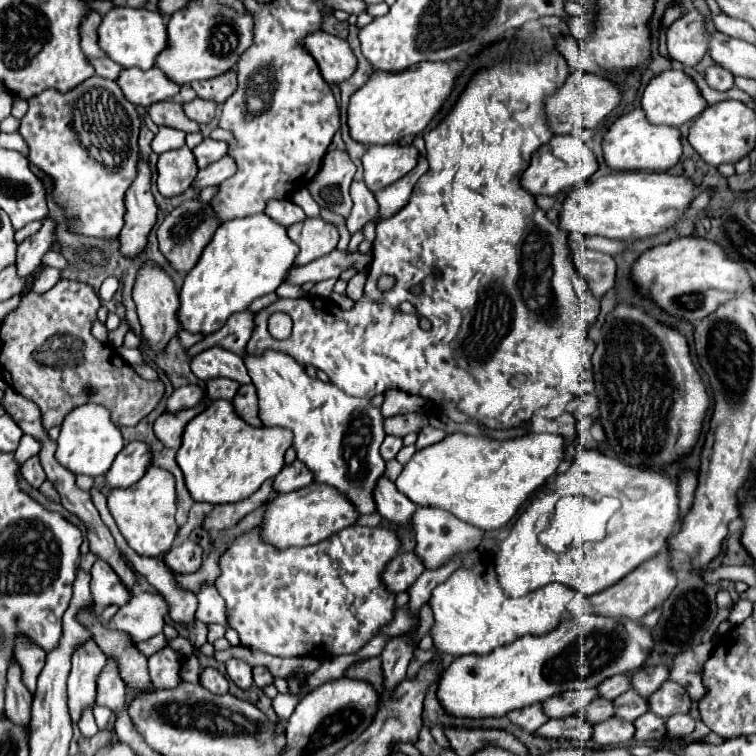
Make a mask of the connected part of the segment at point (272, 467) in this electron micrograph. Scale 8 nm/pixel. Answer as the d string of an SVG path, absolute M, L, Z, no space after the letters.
M214 400L200 416L188 422L176 462L194 502L208 502L212 506L232 504L254 494L268 478L274 478L284 468L284 452L290 444L292 432L288 428L252 428L236 416L230 402Z

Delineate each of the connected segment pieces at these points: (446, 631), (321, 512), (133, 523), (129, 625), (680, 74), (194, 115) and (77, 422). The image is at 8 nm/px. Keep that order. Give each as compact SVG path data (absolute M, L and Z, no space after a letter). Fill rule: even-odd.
M482 556L474 568L456 570L444 584L434 588L430 598L430 610L434 614L430 636L434 640L434 648L444 656L484 656L526 634L548 634L560 624L562 612L574 598L576 592L568 592L568 588L560 588L560 584L548 584L520 600L506 598L500 592L492 558Z
M310 484L308 488L300 488L300 492L276 496L268 502L264 518L260 522L260 540L274 546L276 550L286 550L292 546L312 546L350 526L356 518L358 514L352 514L348 500L344 500L344 496L336 492L336 488L328 488L326 484Z
M150 466L144 478L138 480L134 486L112 488L108 492L108 510L116 520L116 526L122 532L128 546L136 550L140 556L156 558L168 552L168 548L172 548L178 526L174 520L174 514L176 514L174 476L168 470Z
M140 592L132 596L108 622L110 630L126 634L134 644L162 632L168 604L160 594Z
M670 68L664 70L662 74L658 74L656 78L652 78L644 90L642 96L642 110L646 112L648 120L652 124L668 124L668 126L682 126L690 120L694 120L696 116L702 114L702 110L706 108L706 100L700 94L700 88L696 86L696 82L680 68Z
M194 98L184 104L184 112L188 118L196 120L198 124L208 124L216 116L218 104L214 100L204 100L204 98Z
M86 404L84 408L72 410L66 416L66 420L62 422L56 458L70 472L96 478L96 476L104 476L110 470L110 466L112 466L116 454L122 450L122 446L124 446L122 434L118 430L118 426L110 420L108 410L100 408L98 404Z

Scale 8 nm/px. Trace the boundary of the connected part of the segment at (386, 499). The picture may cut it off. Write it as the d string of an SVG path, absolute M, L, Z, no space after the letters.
M382 476L380 484L376 486L376 506L380 516L390 524L408 530L412 528L412 516L416 512L416 504L412 504L406 496L400 496L400 492L396 492L394 482L390 482L386 476Z

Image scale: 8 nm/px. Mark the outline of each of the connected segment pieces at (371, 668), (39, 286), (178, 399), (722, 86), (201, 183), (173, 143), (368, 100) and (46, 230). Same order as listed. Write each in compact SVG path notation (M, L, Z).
M380 656L356 662L354 666L346 668L344 676L352 678L352 680L364 680L364 682L368 682L370 686L374 686L374 690L378 694L384 692L384 674L382 674L382 660L380 660Z
M48 268L34 284L34 292L48 292L54 284L58 284L62 280L62 272L56 268Z
M180 386L172 392L172 396L166 402L166 412L178 412L196 406L202 402L202 390L198 386Z
M710 66L706 70L704 78L706 78L708 86L718 90L718 92L726 92L726 90L730 90L734 86L734 76L728 70L720 68L720 66Z
M230 156L220 158L218 162L210 164L208 168L200 170L192 182L190 188L206 188L206 186L216 186L220 182L224 182L228 176L232 176L232 172L236 172L236 166L232 164Z
M160 128L160 132L150 142L150 148L156 154L162 154L162 152L168 152L168 150L174 150L174 148L180 148L180 146L184 146L184 136L186 136L184 132L176 132L172 128Z
M464 60L420 62L402 72L374 72L368 82L352 94L348 106L350 136L362 144L392 144L404 136L420 134L442 110L456 78L464 72Z
M44 218L42 230L18 246L16 250L16 274L18 276L26 278L32 270L38 268L40 258L48 250L52 250L52 242L56 242L54 228L56 228L56 222L52 218Z

